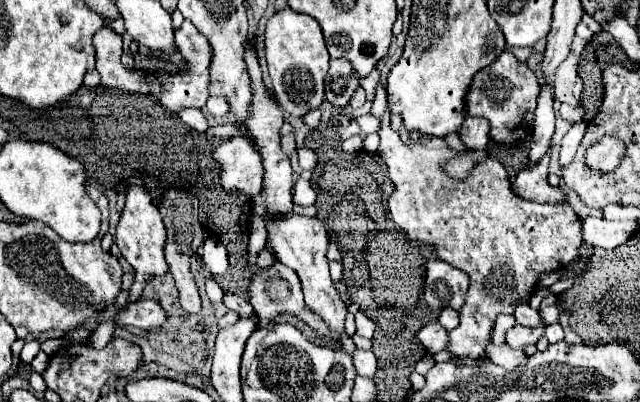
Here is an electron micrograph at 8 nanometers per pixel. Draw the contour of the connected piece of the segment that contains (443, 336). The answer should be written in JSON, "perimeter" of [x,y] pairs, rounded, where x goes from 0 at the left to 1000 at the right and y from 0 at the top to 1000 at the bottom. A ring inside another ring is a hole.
{"perimeter":[[[673,803],[673,808],[664,808],[655,828],[652,828],[655,848],[667,863],[667,873],[673,878],[686,878],[692,868],[702,863],[702,828],[698,818],[692,818],[686,803]]]}

